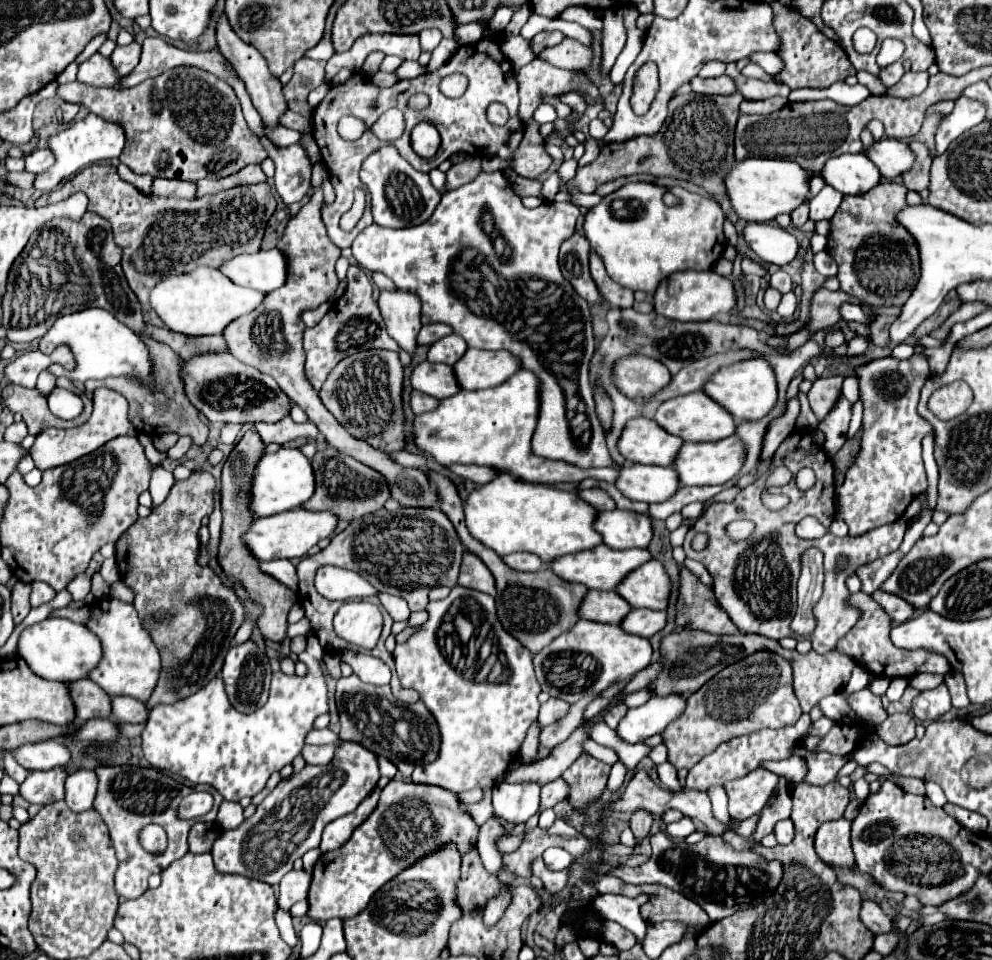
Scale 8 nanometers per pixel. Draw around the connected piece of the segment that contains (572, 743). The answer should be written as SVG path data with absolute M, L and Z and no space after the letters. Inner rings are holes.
M582 723L566 743L560 743L554 747L550 757L546 757L540 763L534 765L522 765L516 771L506 772L496 778L495 783L500 781L510 781L510 783L522 783L522 781L540 781L542 785L548 781L558 779L574 759L580 757L582 753L582 741L588 737L588 723Z

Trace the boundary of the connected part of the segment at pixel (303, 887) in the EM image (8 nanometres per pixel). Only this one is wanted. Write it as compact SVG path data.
M290 871L280 881L280 893L278 893L278 907L288 911L296 901L306 899L310 889L310 875L306 871Z

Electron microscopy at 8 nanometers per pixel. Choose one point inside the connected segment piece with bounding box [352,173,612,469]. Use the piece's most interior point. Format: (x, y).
(550, 331)

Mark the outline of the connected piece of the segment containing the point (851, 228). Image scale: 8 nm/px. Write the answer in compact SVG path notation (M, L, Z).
M882 181L882 183L878 183L874 189L862 193L862 195L844 195L844 199L842 199L842 203L840 203L840 207L838 207L838 211L836 211L836 215L830 219L830 233L828 233L828 245L826 245L826 251L834 257L834 261L836 261L838 267L840 267L840 273L838 273L840 289L846 291L848 295L854 295L854 297L862 299L862 301L866 303L866 307L862 307L862 309L864 309L866 313L872 313L872 315L876 315L876 313L872 311L872 307L904 305L906 299L910 297L910 291L914 289L914 283L918 283L918 271L920 271L918 247L914 247L914 239L910 239L910 235L906 235L906 231L902 231L902 227L898 227L898 225L894 223L894 215L896 215L904 205L906 205L906 187L904 187L902 183L896 183L896 181L886 181L886 183Z

